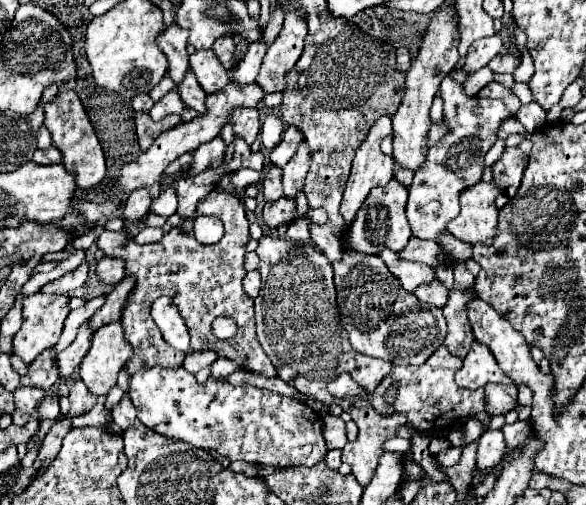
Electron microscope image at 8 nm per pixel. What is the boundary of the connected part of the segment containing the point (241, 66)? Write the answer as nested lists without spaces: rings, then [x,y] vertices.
[[[264,41],[250,43],[250,45],[248,45],[248,51],[246,51],[244,57],[242,57],[242,63],[238,63],[238,65],[234,67],[234,71],[232,71],[232,83],[236,83],[238,87],[244,87],[244,85],[254,83],[266,49],[268,49],[268,47],[266,47]]]

